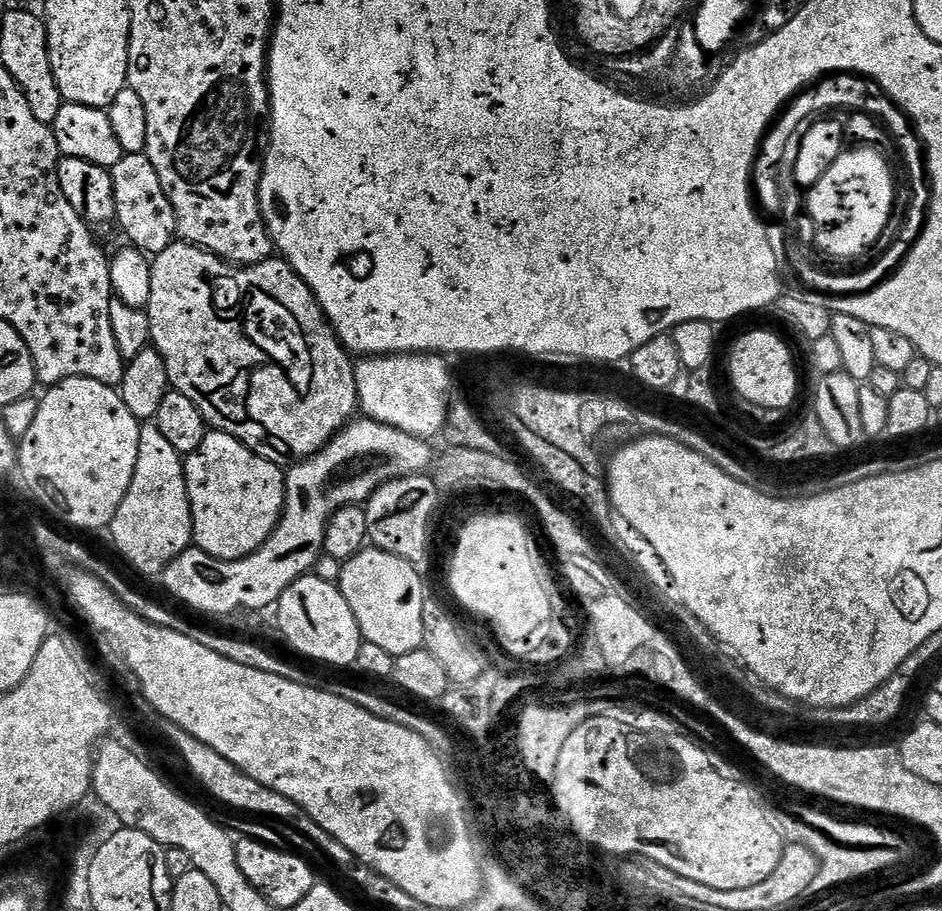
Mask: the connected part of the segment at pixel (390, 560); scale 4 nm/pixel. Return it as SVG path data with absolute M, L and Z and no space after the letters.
M366 546L349 560L343 561L340 570L339 589L342 598L354 610L354 618L360 627L361 637L374 646L382 646L382 650L391 656L398 657L410 654L414 650L424 647L424 580L420 577L421 569L408 560L398 558L381 548Z

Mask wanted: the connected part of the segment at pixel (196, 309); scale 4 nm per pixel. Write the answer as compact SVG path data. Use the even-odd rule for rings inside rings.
M177 242L171 244L166 250L162 250L162 254L155 256L151 265L152 285L146 311L150 318L152 344L166 362L169 385L175 391L186 394L186 398L190 398L190 402L194 402L194 406L198 406L198 410L202 410L205 420L215 431L225 432L238 438L247 448L263 450L268 454L281 452L284 456L293 456L293 461L299 462L307 460L309 456L319 454L340 431L352 423L360 406L353 357L340 343L336 331L332 329L327 314L322 310L322 306L310 290L310 286L306 286L304 279L288 265L287 260L273 258L264 260L260 264L233 266L221 260L219 256L215 256L213 252L207 252L204 248Z

